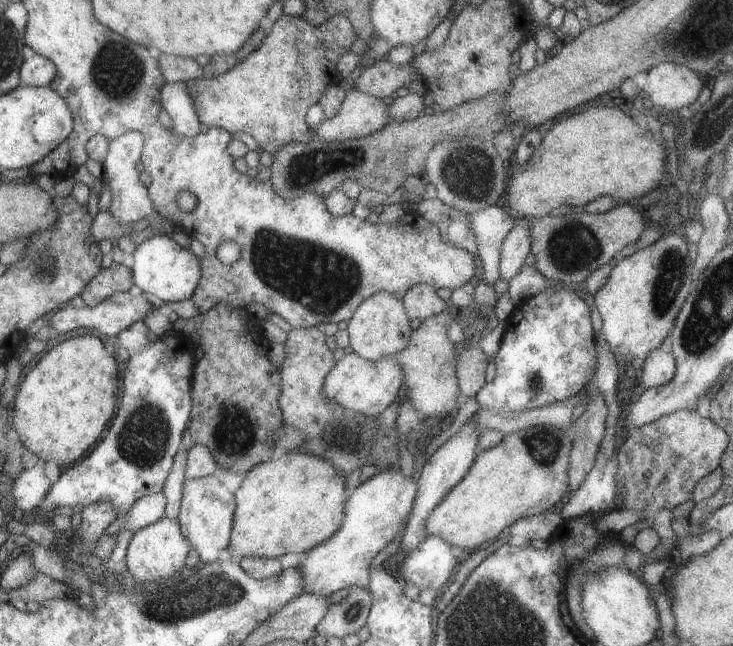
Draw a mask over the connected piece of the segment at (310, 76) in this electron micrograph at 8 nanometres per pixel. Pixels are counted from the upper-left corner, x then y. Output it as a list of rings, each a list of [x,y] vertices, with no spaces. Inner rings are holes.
[[[282,14],[273,23],[269,33],[263,37],[261,44],[248,54],[245,60],[233,65],[233,68],[223,74],[186,82],[187,92],[193,100],[199,122],[207,128],[226,130],[230,135],[245,132],[257,142],[259,153],[267,152],[272,156],[287,143],[309,142],[314,133],[305,124],[305,112],[312,104],[318,102],[327,86],[342,84],[336,62],[342,54],[349,51],[355,39],[357,36],[345,16],[328,16],[323,24],[317,26],[304,17]]]

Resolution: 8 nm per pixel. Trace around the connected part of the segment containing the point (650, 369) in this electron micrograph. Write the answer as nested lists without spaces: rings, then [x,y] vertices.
[[[653,349],[641,364],[640,383],[645,389],[665,386],[675,374],[674,356],[661,349]]]

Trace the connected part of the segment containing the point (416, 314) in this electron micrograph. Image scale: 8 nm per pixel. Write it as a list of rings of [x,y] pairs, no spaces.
[[[425,284],[413,285],[401,298],[404,311],[409,319],[422,321],[446,310],[442,297],[436,289]]]

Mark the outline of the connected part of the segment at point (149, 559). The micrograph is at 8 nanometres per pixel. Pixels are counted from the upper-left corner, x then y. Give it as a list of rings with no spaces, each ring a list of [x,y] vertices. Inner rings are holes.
[[[163,516],[131,536],[126,548],[126,568],[137,585],[173,580],[175,574],[185,566],[189,549],[189,543],[183,538],[179,523]]]

